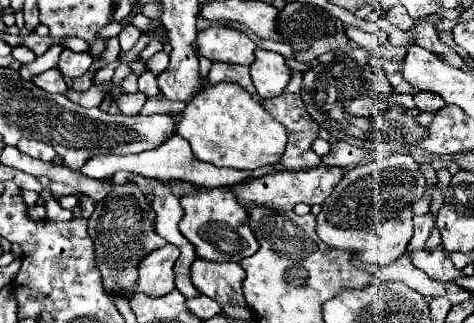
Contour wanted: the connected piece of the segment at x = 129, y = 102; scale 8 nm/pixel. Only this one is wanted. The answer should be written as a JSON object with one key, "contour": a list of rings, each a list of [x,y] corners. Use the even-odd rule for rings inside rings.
{"contour":[[[137,92],[137,94],[123,94],[123,96],[117,98],[117,106],[119,106],[119,110],[121,110],[123,114],[135,116],[135,114],[139,114],[139,110],[143,108],[145,100],[147,100],[147,98],[145,98],[145,94],[141,94],[141,92]]]}

